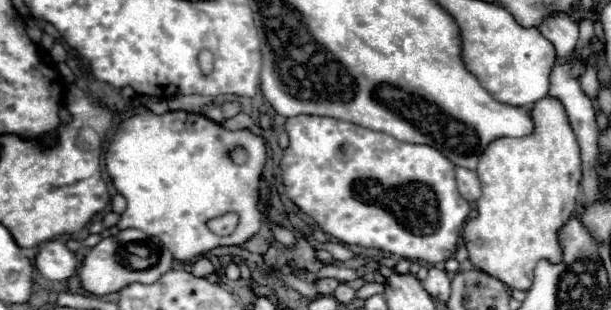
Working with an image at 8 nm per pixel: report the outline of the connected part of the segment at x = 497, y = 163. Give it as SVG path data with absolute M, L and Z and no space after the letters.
M547 96L531 108L535 132L523 138L497 138L481 154L477 176L481 182L481 198L477 200L477 216L467 220L463 240L469 250L469 260L475 268L501 280L511 290L527 292L533 284L533 270L539 260L559 264L563 248L559 246L559 230L569 222L577 210L577 194L581 180L581 158L575 134L567 122L565 110L559 100Z

